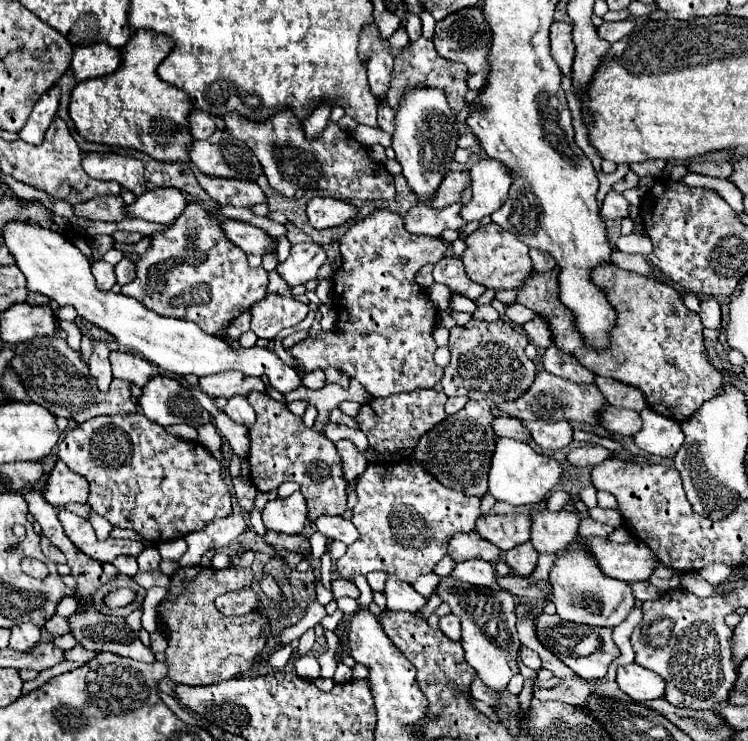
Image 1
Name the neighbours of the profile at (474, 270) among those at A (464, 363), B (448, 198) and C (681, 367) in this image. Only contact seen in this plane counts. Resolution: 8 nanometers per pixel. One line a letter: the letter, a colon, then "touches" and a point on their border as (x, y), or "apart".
A: apart
B: apart
C: touches (525, 281)

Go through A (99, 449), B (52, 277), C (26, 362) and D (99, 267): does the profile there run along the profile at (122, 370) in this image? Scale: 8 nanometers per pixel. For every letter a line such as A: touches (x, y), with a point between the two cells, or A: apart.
A: apart
B: touches (149, 362)
C: touches (121, 378)
D: apart

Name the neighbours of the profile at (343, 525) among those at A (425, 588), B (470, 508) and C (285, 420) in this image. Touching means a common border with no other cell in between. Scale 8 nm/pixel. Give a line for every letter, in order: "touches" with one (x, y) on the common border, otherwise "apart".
A: apart
B: touches (357, 530)
C: touches (328, 515)

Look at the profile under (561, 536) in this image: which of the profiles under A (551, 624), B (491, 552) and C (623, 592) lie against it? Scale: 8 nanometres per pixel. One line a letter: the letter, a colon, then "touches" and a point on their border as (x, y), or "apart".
A: apart
B: apart
C: touches (569, 544)

